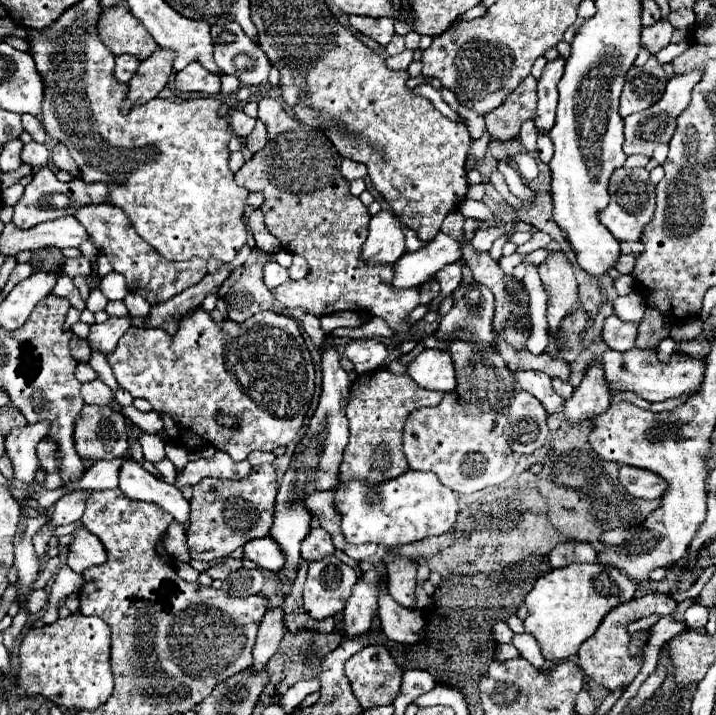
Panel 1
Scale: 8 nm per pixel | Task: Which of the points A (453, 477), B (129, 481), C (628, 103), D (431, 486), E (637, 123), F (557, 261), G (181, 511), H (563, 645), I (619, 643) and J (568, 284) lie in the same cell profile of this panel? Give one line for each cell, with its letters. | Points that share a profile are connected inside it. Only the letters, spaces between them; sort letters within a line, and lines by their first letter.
A
B G
C
D
E
F J
H
I

